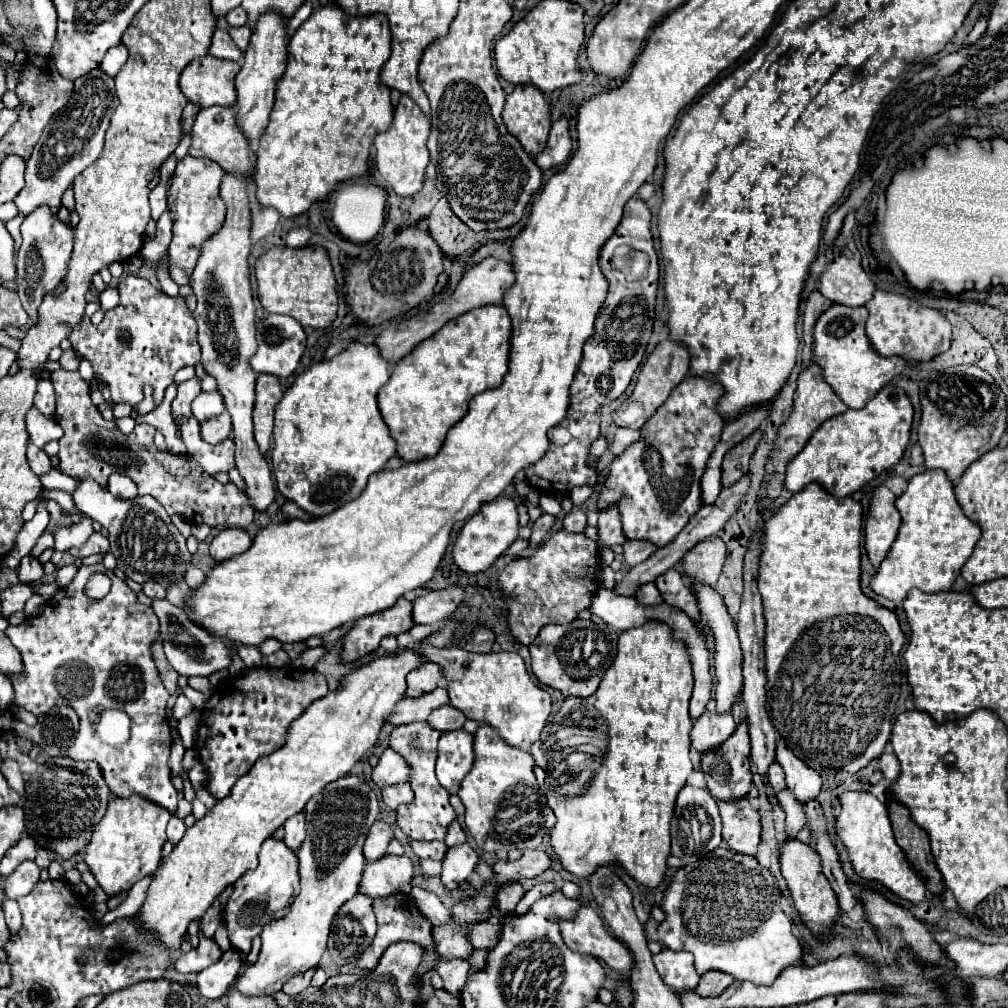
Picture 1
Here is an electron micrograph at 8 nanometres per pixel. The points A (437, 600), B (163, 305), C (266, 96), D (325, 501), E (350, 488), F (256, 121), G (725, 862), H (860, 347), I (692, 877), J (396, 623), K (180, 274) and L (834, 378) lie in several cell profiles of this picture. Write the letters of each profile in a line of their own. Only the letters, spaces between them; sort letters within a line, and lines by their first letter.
A
B
C F
D E
G I
H L
J
K

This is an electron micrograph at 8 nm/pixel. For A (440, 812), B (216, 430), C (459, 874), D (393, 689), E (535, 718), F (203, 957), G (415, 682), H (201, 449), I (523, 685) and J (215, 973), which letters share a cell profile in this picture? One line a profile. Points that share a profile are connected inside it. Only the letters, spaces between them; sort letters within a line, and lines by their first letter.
A
B
C
D
E I
F
G
H
J

